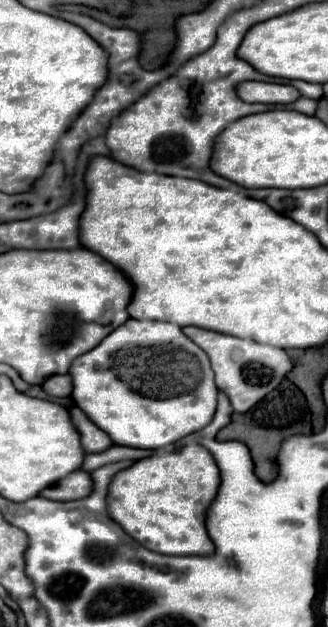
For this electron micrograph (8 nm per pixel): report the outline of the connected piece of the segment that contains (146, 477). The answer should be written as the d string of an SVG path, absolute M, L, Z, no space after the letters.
M192 444L166 456L150 456L118 472L108 492L108 512L144 548L158 554L208 556L214 542L206 530L206 512L216 498L220 472L204 446Z

